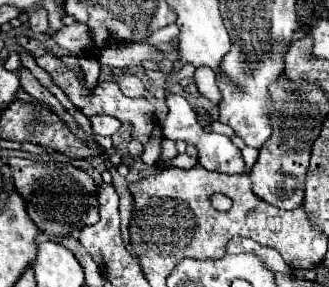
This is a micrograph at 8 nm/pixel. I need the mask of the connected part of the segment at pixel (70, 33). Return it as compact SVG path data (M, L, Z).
M73 23L69 27L61 27L53 35L49 35L59 47L67 49L73 55L81 55L85 47L89 47L89 29L83 23Z

